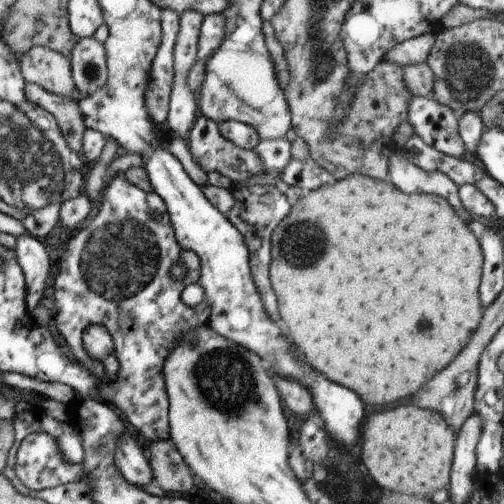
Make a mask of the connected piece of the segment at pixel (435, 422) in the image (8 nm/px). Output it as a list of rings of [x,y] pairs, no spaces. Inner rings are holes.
[[[413,404],[397,406],[371,414],[361,428],[359,458],[367,468],[367,474],[379,490],[405,493],[413,497],[430,497],[434,492],[447,488],[451,482],[451,467],[455,453],[455,432],[439,413],[430,409],[419,409]]]

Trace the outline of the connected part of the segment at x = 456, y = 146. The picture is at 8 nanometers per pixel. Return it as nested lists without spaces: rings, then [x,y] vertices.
[[[413,97],[408,101],[409,125],[413,128],[413,134],[419,136],[421,141],[434,150],[445,154],[446,156],[463,159],[464,142],[458,132],[458,118],[447,106],[438,104],[431,97]]]

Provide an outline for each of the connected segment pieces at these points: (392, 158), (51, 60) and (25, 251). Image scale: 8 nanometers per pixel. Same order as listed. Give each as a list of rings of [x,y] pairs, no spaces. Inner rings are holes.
[[[391,152],[388,156],[388,179],[401,192],[419,192],[443,197],[462,220],[468,220],[469,214],[462,208],[458,198],[458,187],[439,172],[427,173],[410,164],[402,152]]]
[[[32,47],[29,51],[18,56],[20,64],[20,72],[24,76],[24,81],[39,85],[53,95],[61,97],[69,97],[73,92],[73,84],[71,82],[72,68],[69,68],[69,60],[63,58],[60,53],[53,50],[47,50],[46,47]]]
[[[27,233],[16,237],[14,252],[18,266],[25,274],[25,306],[27,310],[33,310],[46,298],[45,280],[49,276],[51,260],[43,244]]]

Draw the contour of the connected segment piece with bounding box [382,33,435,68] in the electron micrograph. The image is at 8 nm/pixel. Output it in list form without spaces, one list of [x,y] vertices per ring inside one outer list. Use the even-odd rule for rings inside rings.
[[[424,33],[419,37],[408,39],[383,54],[382,60],[394,63],[401,68],[414,63],[423,63],[433,45],[434,36],[435,34],[433,33]]]

